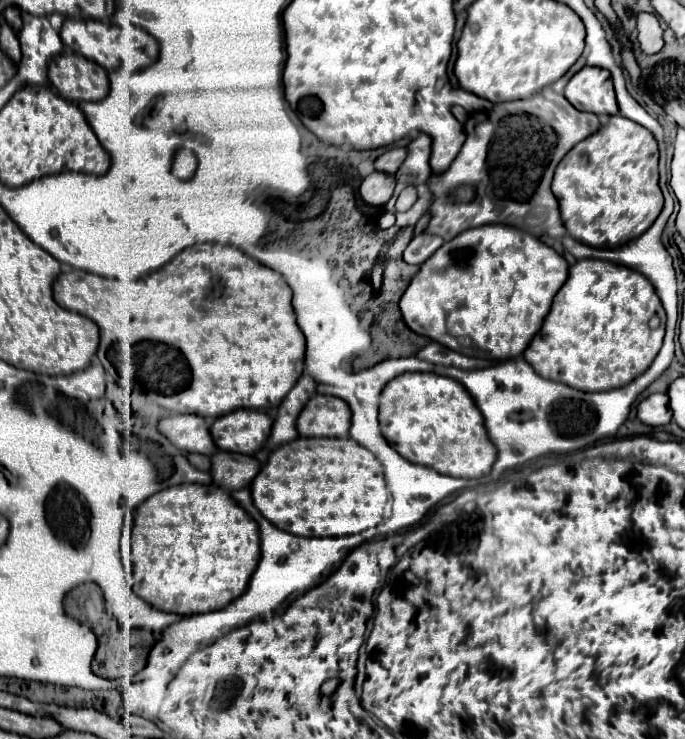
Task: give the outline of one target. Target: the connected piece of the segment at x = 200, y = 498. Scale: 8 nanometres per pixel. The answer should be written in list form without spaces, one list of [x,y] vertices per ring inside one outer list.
[[[179,484],[165,488],[135,508],[133,520],[133,590],[151,606],[175,614],[203,614],[225,608],[245,592],[259,564],[259,528],[253,518],[215,484]]]

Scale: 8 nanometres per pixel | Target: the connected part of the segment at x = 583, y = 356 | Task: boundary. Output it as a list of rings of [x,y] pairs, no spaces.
[[[577,260],[523,358],[547,380],[589,392],[611,390],[629,384],[651,366],[663,336],[665,310],[645,276],[613,262]]]

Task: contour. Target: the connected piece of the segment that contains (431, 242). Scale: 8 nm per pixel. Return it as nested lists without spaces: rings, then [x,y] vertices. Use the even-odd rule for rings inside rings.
[[[427,232],[415,234],[413,240],[409,242],[409,246],[405,248],[405,262],[421,266],[441,244],[443,244],[443,240],[439,236],[429,236]]]

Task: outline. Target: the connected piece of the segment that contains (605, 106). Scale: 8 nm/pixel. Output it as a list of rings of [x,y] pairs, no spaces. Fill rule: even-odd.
[[[585,66],[565,86],[565,98],[583,112],[619,114],[611,72],[605,68]]]

